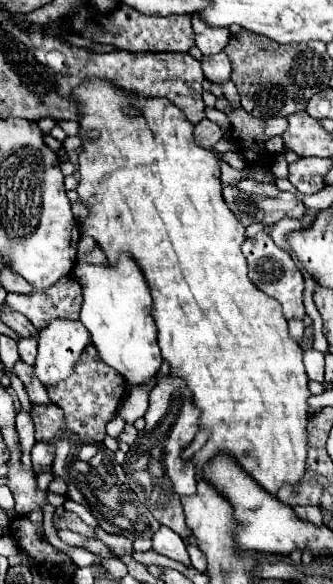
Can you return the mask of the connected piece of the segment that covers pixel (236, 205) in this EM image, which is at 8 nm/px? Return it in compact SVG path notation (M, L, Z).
M223 185L223 199L245 227L257 221L275 225L281 217L301 219L305 213L305 205L301 203L301 199L297 199L293 193L287 191L283 191L279 197L249 195L249 193L243 195L237 185Z

